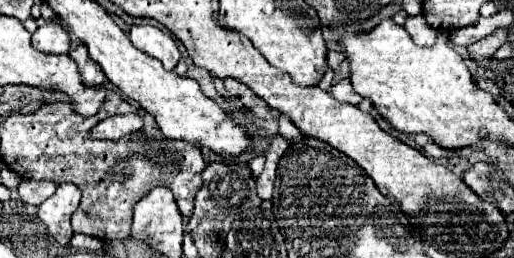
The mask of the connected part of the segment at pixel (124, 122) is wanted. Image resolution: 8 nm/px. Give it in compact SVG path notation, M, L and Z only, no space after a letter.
M113 115L103 123L97 123L91 129L91 137L97 139L121 139L125 135L129 135L141 130L143 119L139 115Z

